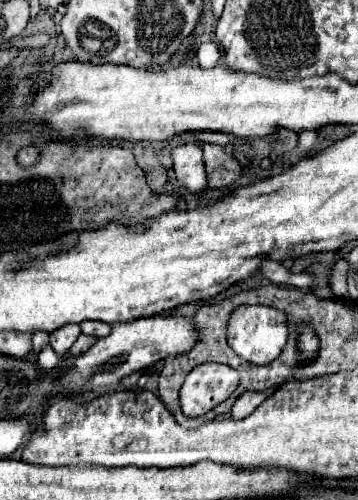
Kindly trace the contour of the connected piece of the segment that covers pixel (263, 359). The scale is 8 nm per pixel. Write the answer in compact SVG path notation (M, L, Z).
M272 306L236 308L228 322L228 344L244 360L254 364L268 364L280 356L288 342L288 316L284 310Z

